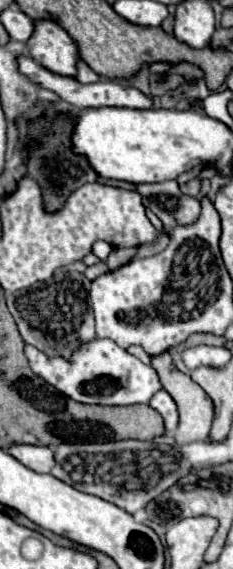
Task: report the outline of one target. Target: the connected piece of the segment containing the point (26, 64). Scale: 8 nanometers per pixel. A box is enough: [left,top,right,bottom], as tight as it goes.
[17,54,151,108]

